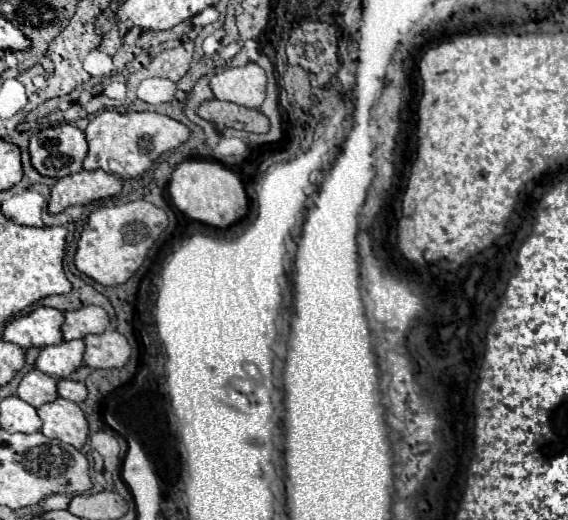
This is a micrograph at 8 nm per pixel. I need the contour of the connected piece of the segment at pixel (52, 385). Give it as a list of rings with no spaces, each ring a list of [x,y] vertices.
[[[31,369],[19,383],[19,391],[17,395],[27,401],[29,405],[33,405],[35,409],[39,409],[43,403],[55,401],[57,395],[57,379],[53,379],[51,375],[41,373],[39,369]]]

